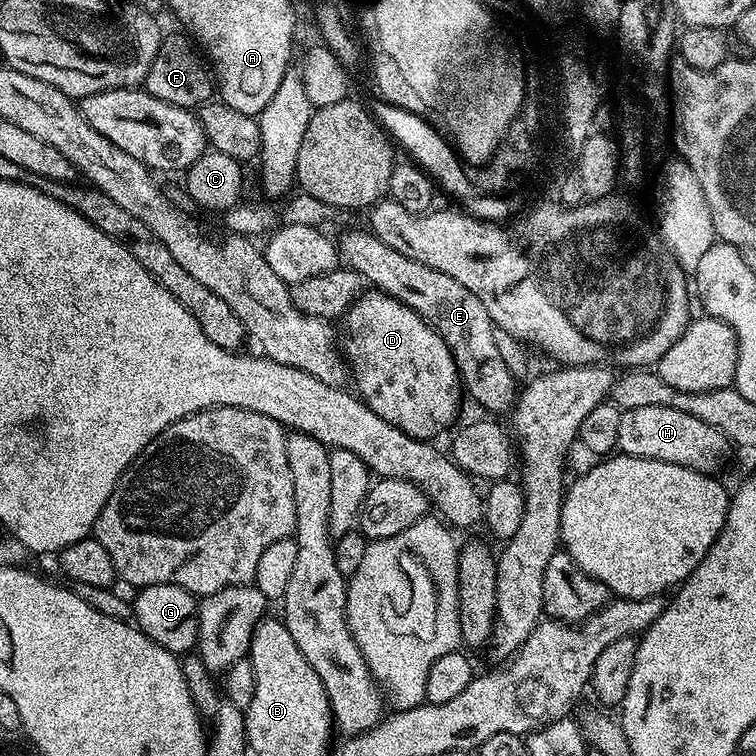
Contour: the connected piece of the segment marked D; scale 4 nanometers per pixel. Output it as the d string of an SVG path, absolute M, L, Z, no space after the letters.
M364 290L344 313L342 324L348 327L349 340L345 344L343 341L342 352L350 365L351 379L352 376L356 379L355 395L364 401L366 407L374 410L378 418L390 422L416 440L427 441L436 438L432 436L455 422L462 397L460 370L444 339L417 312L385 292Z

